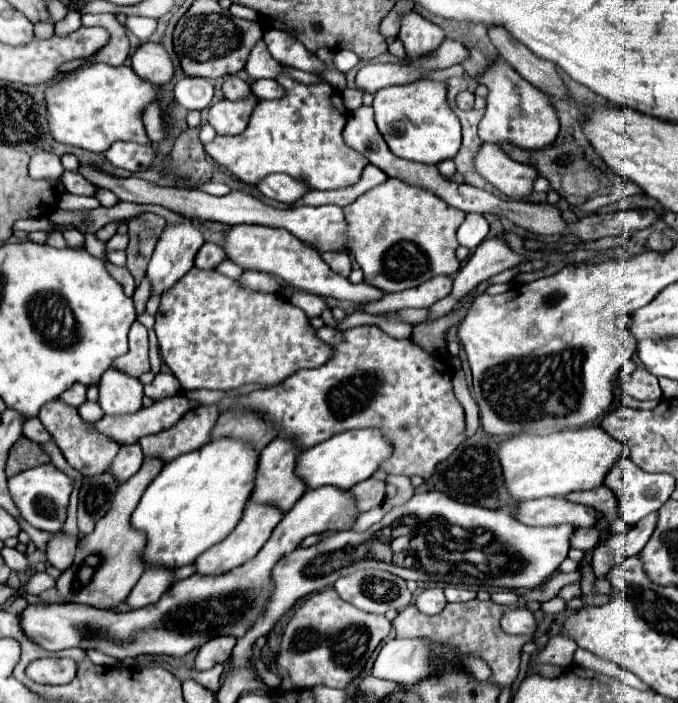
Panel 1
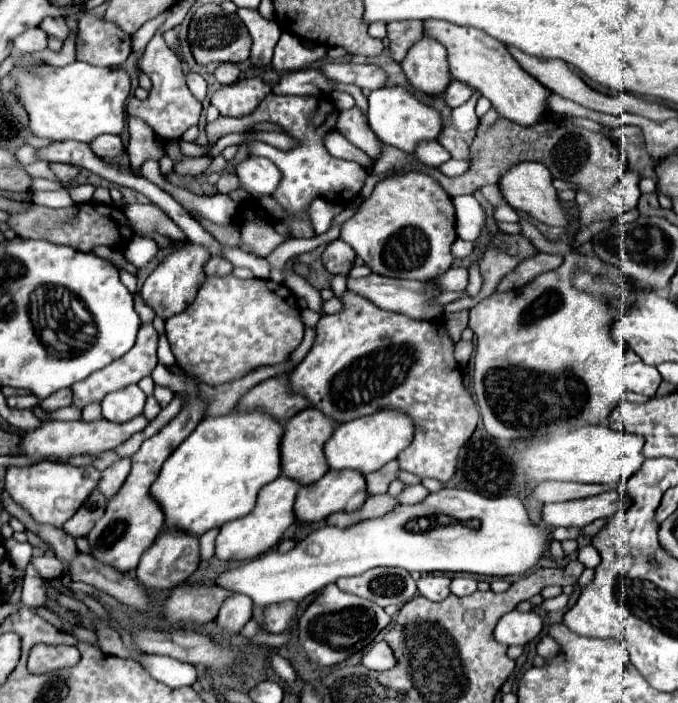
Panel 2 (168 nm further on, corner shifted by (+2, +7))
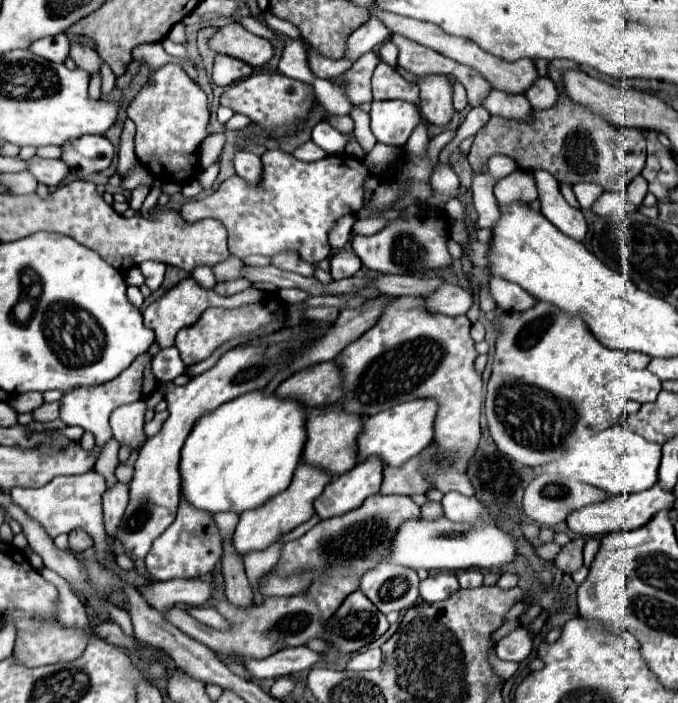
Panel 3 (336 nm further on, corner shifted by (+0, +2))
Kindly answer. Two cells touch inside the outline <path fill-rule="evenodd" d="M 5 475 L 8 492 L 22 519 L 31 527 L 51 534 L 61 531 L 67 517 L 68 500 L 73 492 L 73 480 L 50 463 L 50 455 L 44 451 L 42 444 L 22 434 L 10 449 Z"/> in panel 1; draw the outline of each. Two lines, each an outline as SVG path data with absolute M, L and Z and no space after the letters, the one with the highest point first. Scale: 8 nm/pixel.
M23 434L13 443L5 466L7 478L38 465L50 463L50 455L44 451L41 443L27 439Z
M48 463L26 469L26 471L7 478L7 487L20 516L31 527L51 534L61 531L67 517L68 500L73 492L73 480L70 476L52 463Z

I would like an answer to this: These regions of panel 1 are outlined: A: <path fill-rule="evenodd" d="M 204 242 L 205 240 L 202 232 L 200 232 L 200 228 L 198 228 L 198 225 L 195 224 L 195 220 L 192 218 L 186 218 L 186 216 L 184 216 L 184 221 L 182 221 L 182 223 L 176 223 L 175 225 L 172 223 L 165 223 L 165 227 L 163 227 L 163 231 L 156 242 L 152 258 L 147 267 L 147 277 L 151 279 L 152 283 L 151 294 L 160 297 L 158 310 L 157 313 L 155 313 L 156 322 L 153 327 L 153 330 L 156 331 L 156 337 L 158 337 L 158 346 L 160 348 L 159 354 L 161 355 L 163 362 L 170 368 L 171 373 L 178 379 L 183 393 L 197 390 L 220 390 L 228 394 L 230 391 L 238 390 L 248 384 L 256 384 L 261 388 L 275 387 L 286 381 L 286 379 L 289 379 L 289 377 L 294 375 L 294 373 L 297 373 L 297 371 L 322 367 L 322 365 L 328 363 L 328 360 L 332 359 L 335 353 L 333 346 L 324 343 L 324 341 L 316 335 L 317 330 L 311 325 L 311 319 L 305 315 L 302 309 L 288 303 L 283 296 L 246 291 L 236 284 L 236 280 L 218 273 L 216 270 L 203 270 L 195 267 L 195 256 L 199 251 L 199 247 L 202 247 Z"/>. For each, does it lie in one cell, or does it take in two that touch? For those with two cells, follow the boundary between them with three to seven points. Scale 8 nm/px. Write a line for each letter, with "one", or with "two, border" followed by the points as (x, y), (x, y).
A: two, border (193, 265), (176, 282), (160, 297)

